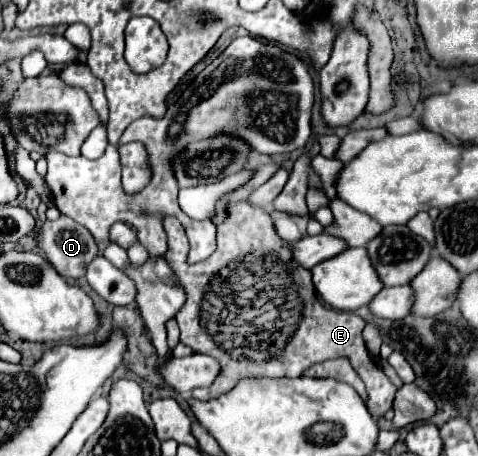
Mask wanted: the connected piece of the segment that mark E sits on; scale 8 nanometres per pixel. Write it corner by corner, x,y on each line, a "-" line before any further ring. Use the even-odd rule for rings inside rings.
239,201
227,207
227,217
221,225
217,225
217,251
201,263
189,265
187,255
189,242
181,223
175,217
165,217
165,233
167,233
167,251
163,259
169,263
181,287
185,289
185,305
177,313
177,323
181,329
181,343
189,345
195,353
205,353
221,361
223,373
215,379
215,383
207,389
193,389
193,397
197,399
213,399
223,393
229,393
237,381
247,377
301,377
301,373
313,363
321,363
327,359
347,357
363,379
367,387
367,409
373,417
383,417
385,411
391,409
397,387
387,379
387,375
377,367
371,359
361,331
365,321
355,313
343,313
323,307
317,301
311,271
301,269
297,261
293,261
291,245
283,241
277,231
273,231
271,223
271,207
253,207
247,201

